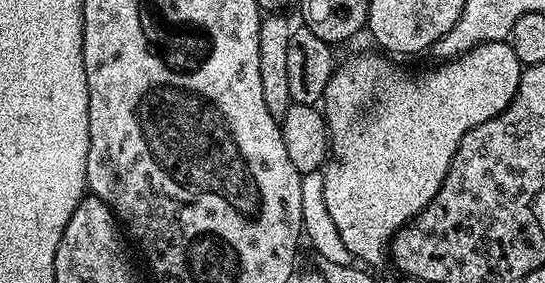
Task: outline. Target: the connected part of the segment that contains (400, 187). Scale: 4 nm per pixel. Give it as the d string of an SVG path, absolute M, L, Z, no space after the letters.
M487 41L474 47L469 53L463 53L461 57L437 64L435 66L437 69L432 69L429 73L420 73L417 77L412 73L407 73L404 69L399 69L396 65L391 65L388 62L391 60L387 56L376 53L360 53L357 57L350 58L349 61L341 60L332 71L332 78L326 87L322 102L322 112L328 123L328 140L330 142L328 164L322 170L326 211L330 211L330 219L334 219L334 224L338 226L338 235L342 235L342 243L346 243L346 251L350 251L357 262L368 267L378 264L383 257L385 260L392 244L392 238L396 236L397 231L403 225L408 224L412 218L418 216L430 203L430 199L434 199L434 195L438 195L438 191L446 179L446 171L450 171L454 151L458 151L458 143L462 143L466 131L486 123L486 119L496 117L514 99L522 72L518 55L514 55L508 41Z

